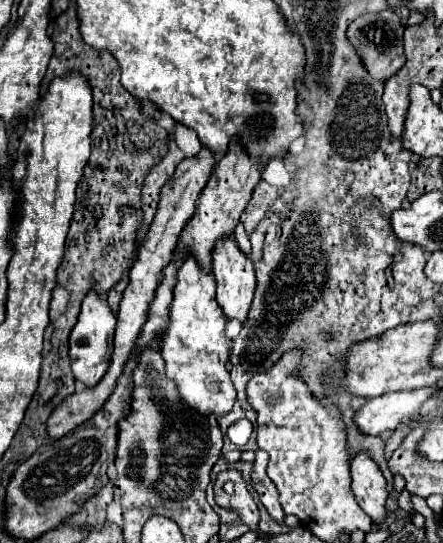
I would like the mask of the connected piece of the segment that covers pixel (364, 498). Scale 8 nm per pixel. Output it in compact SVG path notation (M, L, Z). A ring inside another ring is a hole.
M365 451L357 453L351 459L351 481L353 493L361 509L377 523L381 523L387 515L385 499L387 499L387 481L381 475L379 465Z

